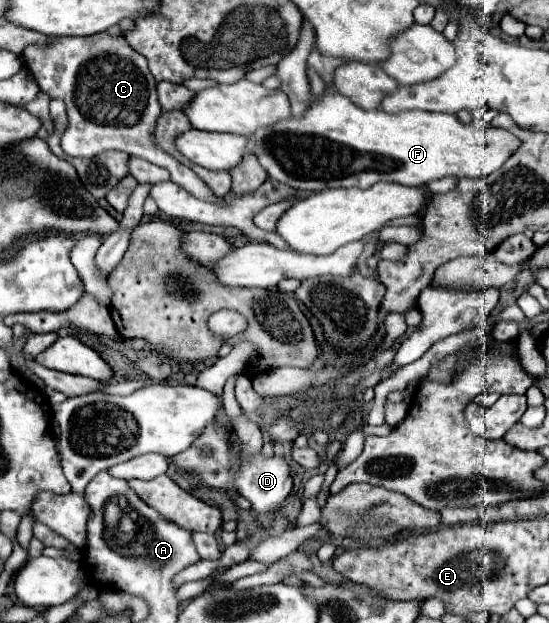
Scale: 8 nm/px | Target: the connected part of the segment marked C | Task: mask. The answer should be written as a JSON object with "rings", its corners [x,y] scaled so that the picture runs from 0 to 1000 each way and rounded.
{"rings":[[[197,53],[164,59],[109,59],[84,79],[55,72],[40,88],[73,143],[91,159],[113,159],[120,165],[128,194],[113,217],[113,239],[120,249],[171,252],[186,242],[215,239],[302,268],[310,291],[353,316],[383,326],[404,323],[350,271],[317,258],[317,252],[295,246],[295,239],[281,233],[281,197],[288,194],[288,181],[295,181],[284,152],[284,130],[270,117],[266,91],[244,85],[226,59],[204,59]]]}

